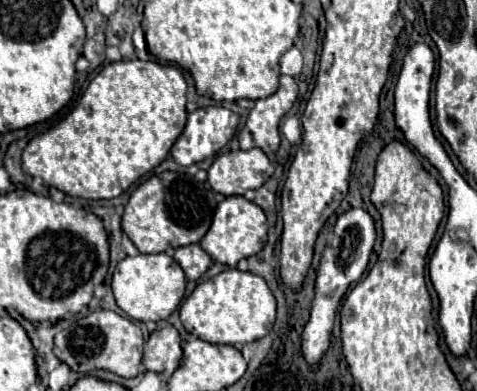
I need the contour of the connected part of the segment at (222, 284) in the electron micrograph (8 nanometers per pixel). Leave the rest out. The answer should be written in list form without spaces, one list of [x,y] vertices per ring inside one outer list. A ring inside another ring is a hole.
[[[227,269],[199,283],[181,305],[181,321],[195,337],[217,345],[245,345],[265,337],[275,321],[275,297],[263,277]]]

